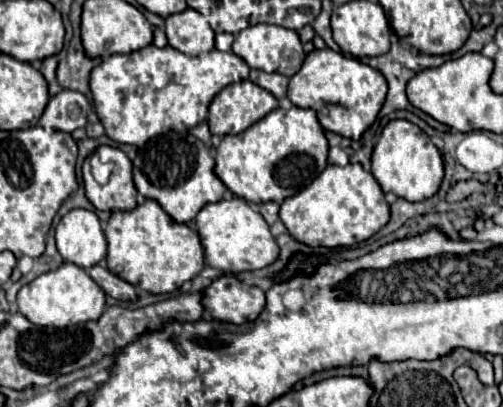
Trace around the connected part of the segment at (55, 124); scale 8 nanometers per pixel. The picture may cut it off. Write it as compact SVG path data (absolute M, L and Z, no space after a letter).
M63 89L53 95L39 119L39 125L49 131L73 133L79 127L87 125L89 101L83 93Z

